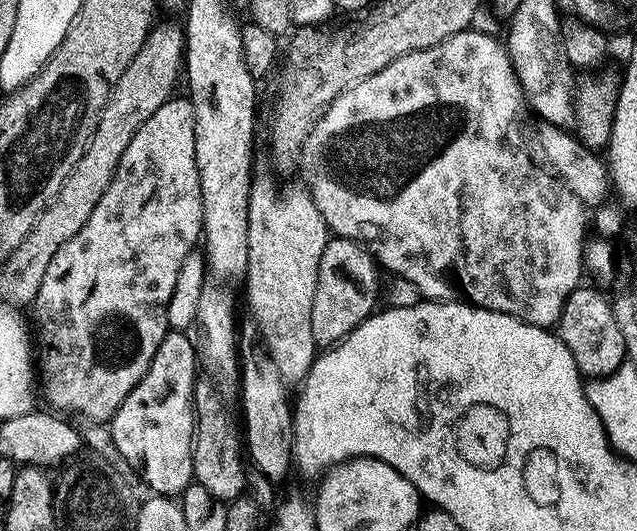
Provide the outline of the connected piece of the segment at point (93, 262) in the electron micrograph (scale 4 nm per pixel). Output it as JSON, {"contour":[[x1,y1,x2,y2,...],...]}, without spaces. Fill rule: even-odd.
{"contour":[[175,95,169,101,165,101,156,112,151,115,132,135,132,143,128,143,128,151,124,151,124,159,120,159,120,167,116,167,116,175,112,183,108,183,108,191,96,203,96,211,88,215,88,223,68,239,60,251,56,251,56,256,52,263,48,263,48,272,44,274,44,279,40,283,40,291,36,295,32,312,38,316,38,329,36,333,36,345,42,348,42,367,40,363,40,385,46,388,46,397,55,405,53,408,58,411,67,409,70,413,79,413,82,417,87,417,90,423,109,423,113,420,118,409,129,398,130,392,144,379,146,372,150,370,152,359,160,347,162,340,170,329,166,309,169,307,172,293,176,291,176,281,180,276,180,267,184,267,184,259,195,252,200,238,203,236,202,230,202,201,201,201,201,181,196,167,196,127,194,126,194,105,185,96]]}

